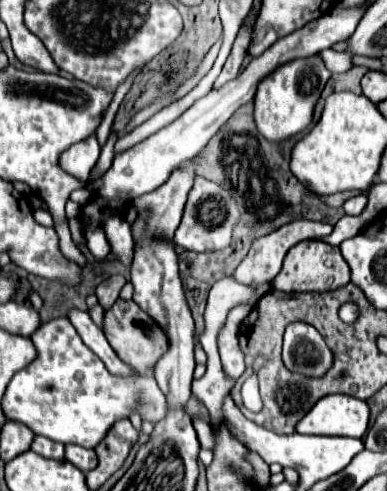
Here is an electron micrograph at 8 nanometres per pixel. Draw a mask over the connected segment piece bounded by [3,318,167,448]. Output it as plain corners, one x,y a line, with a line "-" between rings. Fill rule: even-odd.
67,318
41,324
31,340
37,348
37,358
11,378
3,398
3,412
7,412
9,420
23,422
35,434
61,444
95,448
115,422
129,418
133,412
139,412
149,422
159,422
165,416
167,400
155,378
111,374
83,344

